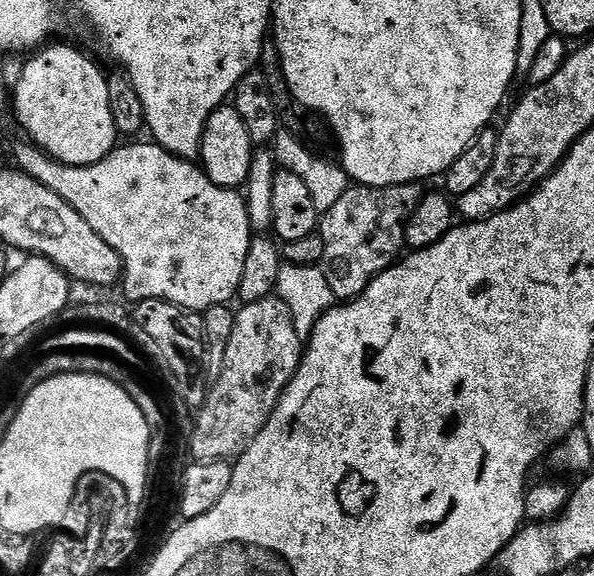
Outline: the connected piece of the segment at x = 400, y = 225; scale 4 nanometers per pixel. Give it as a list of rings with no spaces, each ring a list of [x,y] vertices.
[[[421,183],[390,187],[350,185],[338,203],[324,211],[319,219],[319,234],[323,241],[319,266],[327,277],[327,285],[331,285],[334,300],[358,299],[379,273],[398,262],[405,247],[405,226],[411,213],[415,213],[422,194]]]

